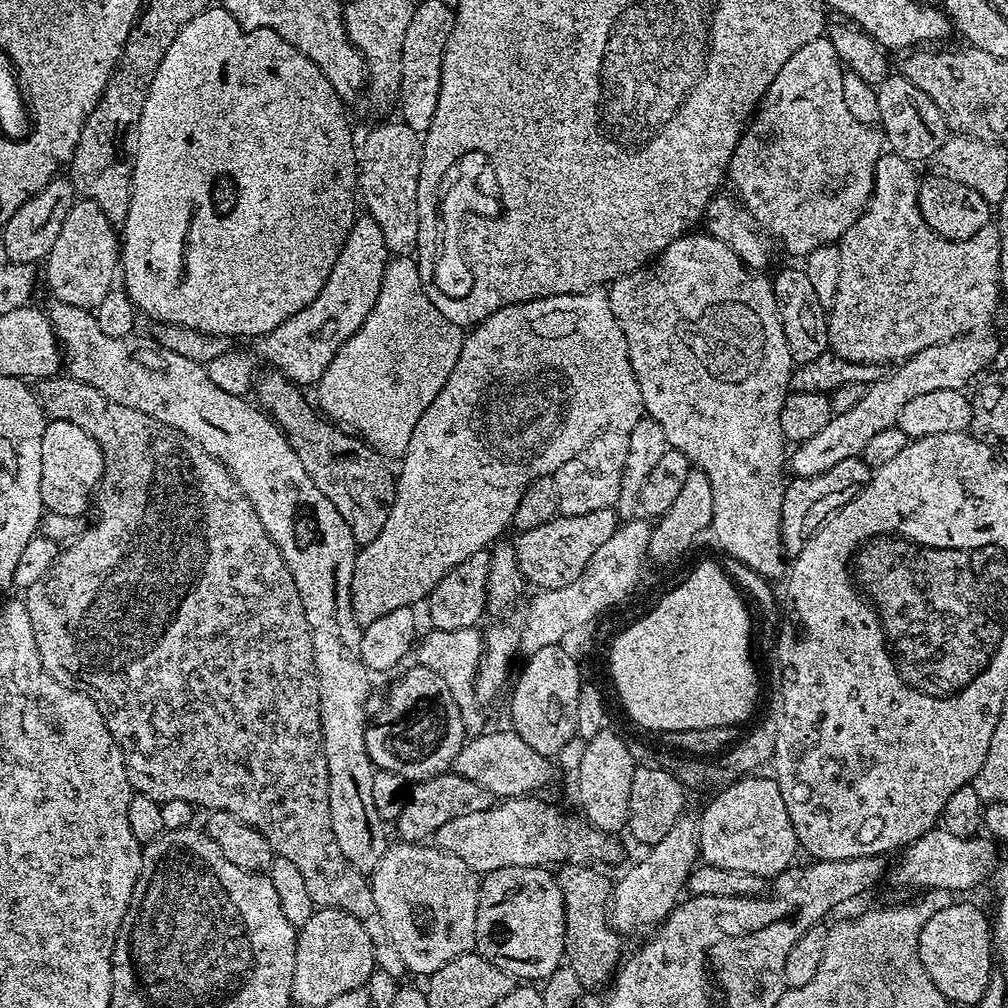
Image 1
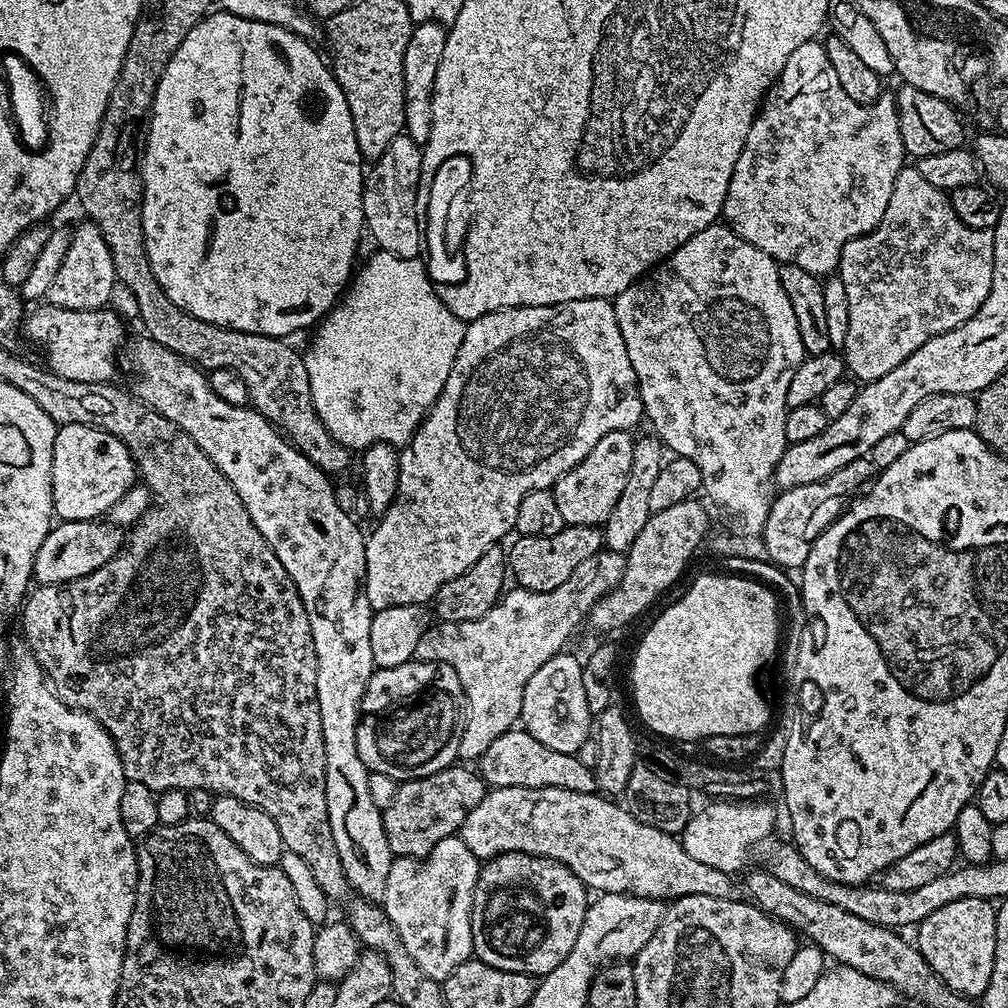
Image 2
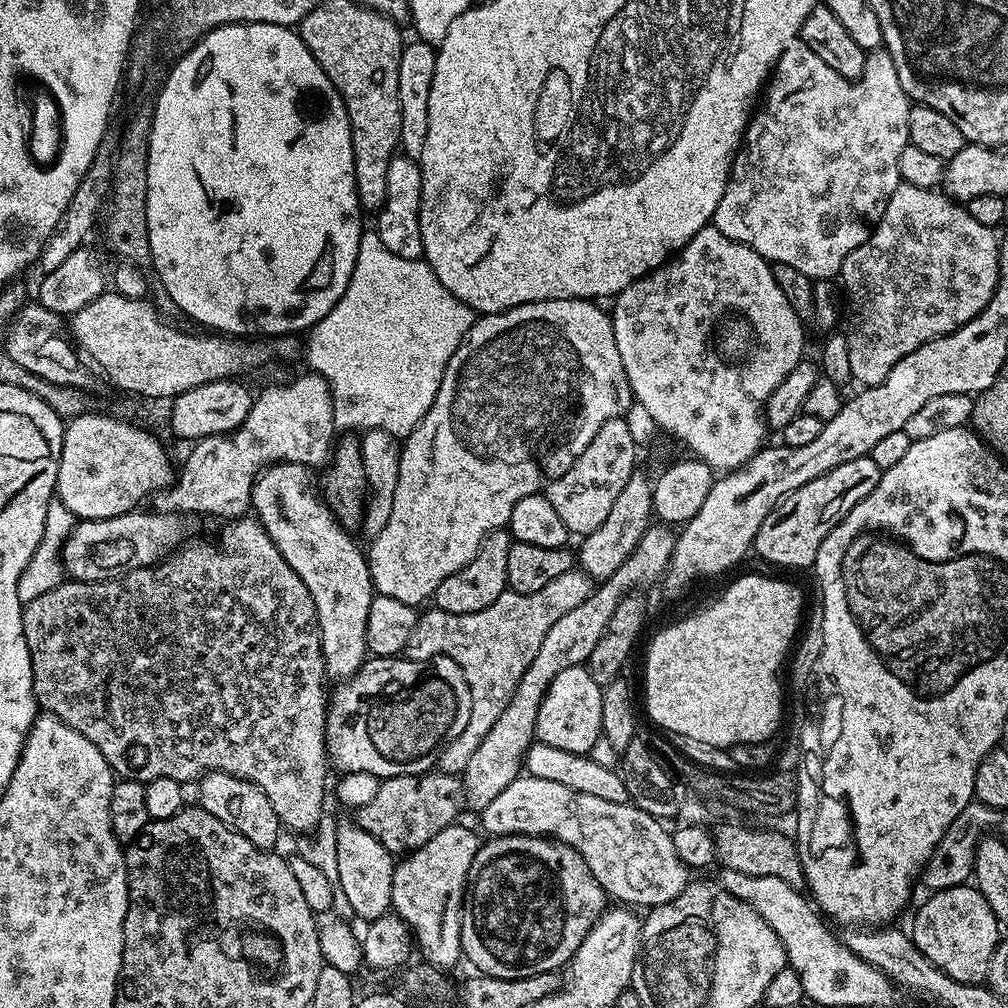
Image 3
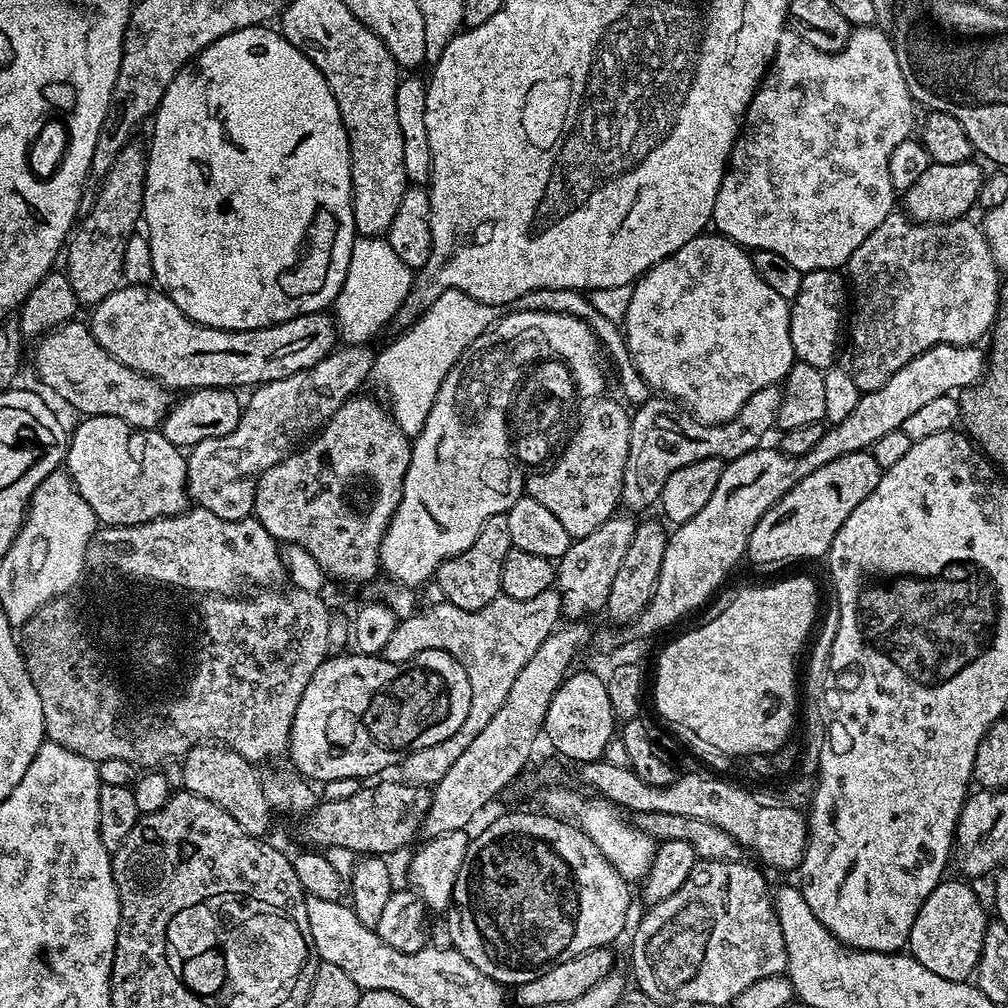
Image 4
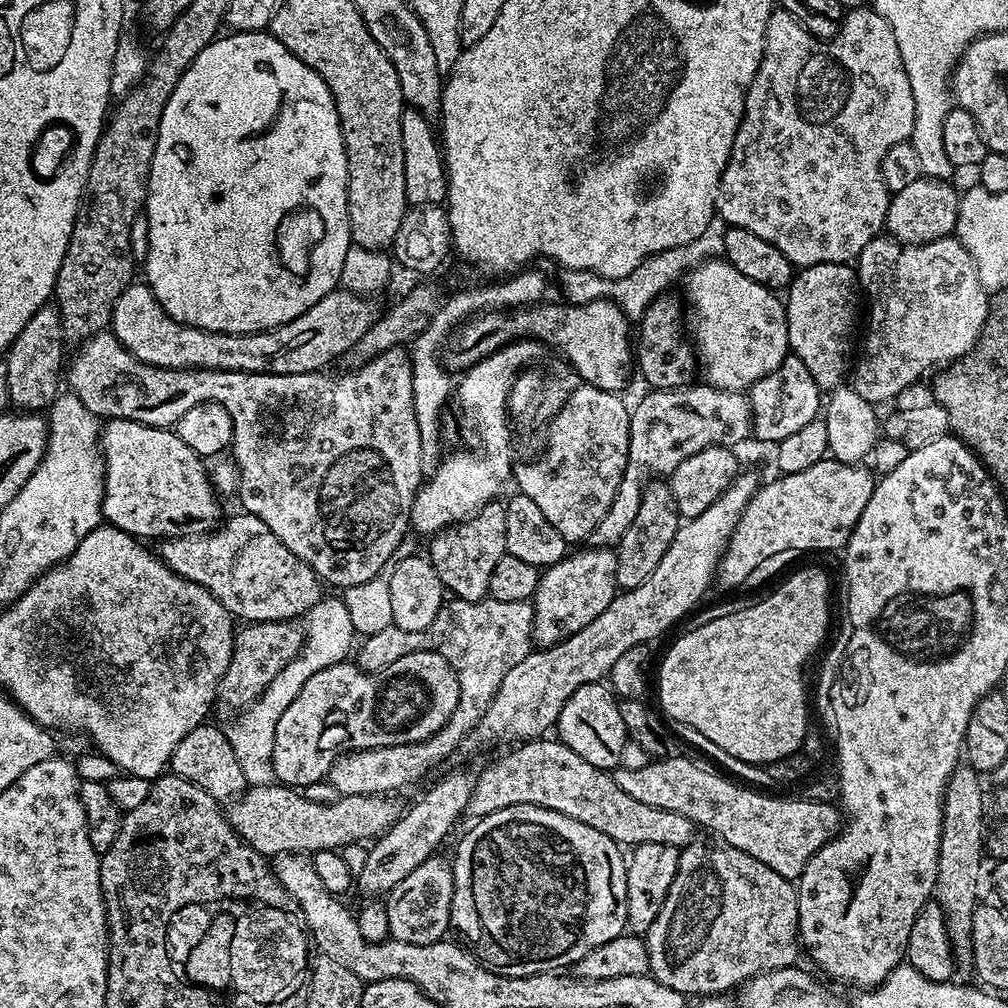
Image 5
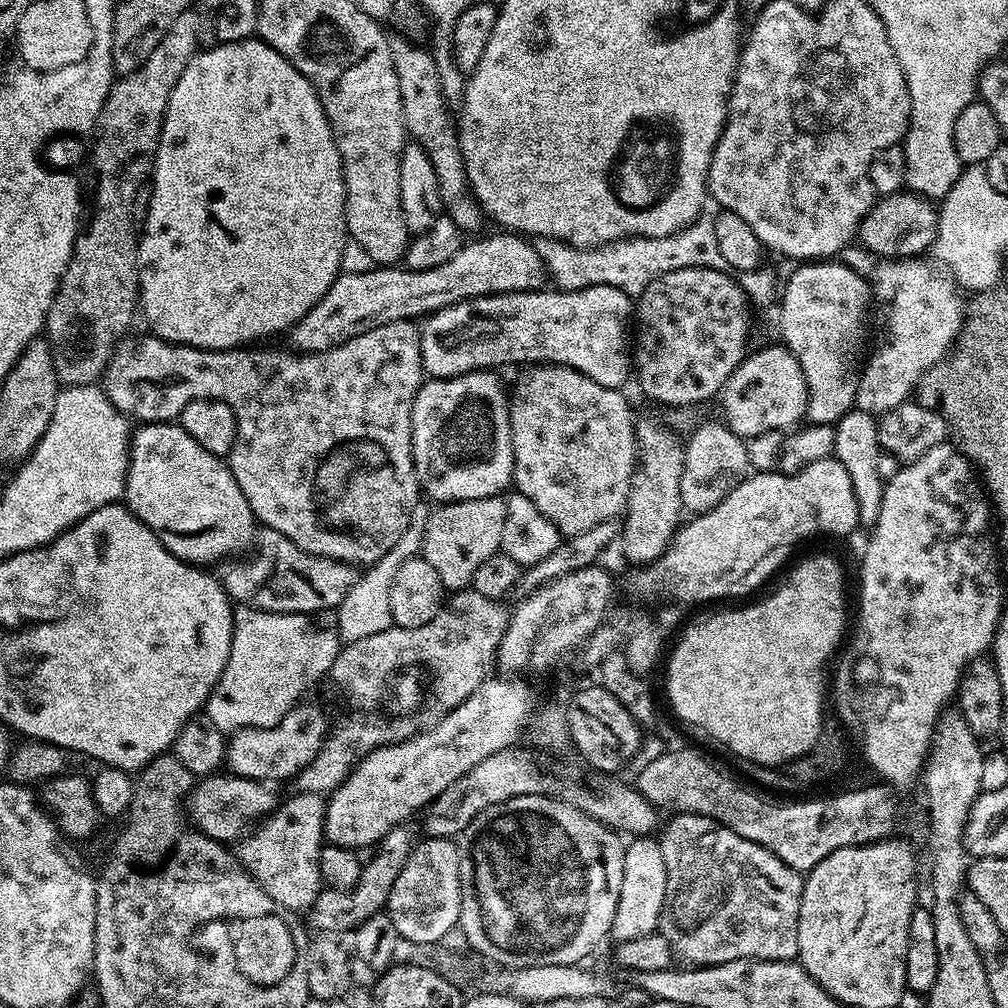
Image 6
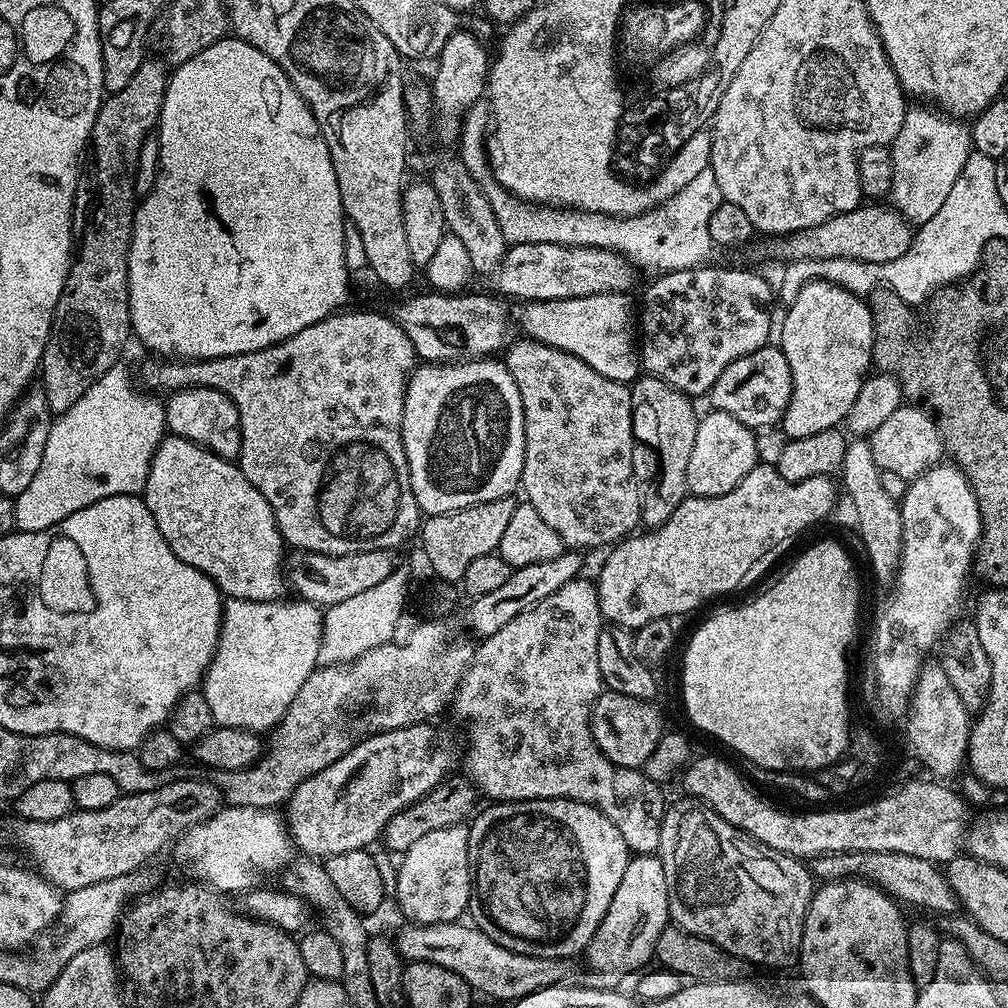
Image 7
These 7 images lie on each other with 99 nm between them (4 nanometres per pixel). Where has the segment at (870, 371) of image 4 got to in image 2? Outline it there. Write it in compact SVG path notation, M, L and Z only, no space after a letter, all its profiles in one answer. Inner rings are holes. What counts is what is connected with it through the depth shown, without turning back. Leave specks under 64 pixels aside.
M915 166L901 168L898 178L894 178L894 194L890 194L882 222L865 236L846 242L840 255L838 276L845 284L849 302L849 325L842 349L845 369L860 382L890 374L890 370L902 366L918 346L962 326L962 322L974 316L982 302L986 302L986 294L990 294L993 274L992 230L974 230L965 226L958 214L954 214L947 191L930 186Z

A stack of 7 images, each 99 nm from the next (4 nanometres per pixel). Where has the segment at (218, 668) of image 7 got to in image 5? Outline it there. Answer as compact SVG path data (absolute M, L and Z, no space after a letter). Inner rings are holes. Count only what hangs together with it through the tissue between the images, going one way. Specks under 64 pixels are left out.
M325 595L321 598L306 614L302 627L304 645L300 647L300 652L269 682L262 695L237 715L241 716L237 718L236 724L224 728L230 746L234 746L238 766L242 766L242 774L249 785L271 784L276 780L272 769L272 755L278 718L282 718L290 702L300 698L302 686L306 686L306 682L310 682L310 678L314 678L318 670L326 670L326 666L345 663L351 657L348 656L351 652L353 655L354 645L358 640L358 633L350 620L350 612L339 595Z

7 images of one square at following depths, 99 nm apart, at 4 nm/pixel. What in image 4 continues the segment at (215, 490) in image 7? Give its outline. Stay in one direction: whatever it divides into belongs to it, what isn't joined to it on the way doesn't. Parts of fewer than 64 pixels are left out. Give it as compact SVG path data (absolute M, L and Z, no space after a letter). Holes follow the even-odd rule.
M86 416L79 422L81 424L70 432L66 471L101 525L134 526L163 516L178 516L189 507L190 497L186 491L188 462L185 453L170 443L163 431L135 428L122 422L122 418L109 416Z

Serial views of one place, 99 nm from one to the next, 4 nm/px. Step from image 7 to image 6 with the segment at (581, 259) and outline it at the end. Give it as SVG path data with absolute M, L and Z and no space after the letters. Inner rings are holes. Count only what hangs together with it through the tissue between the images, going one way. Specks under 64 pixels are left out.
M507 230L497 233L497 236L488 236L485 240L474 241L473 244L465 243L458 250L458 254L450 258L450 262L444 262L442 266L434 266L430 270L414 270L407 266L373 266L369 272L362 274L341 272L323 298L287 333L286 339L292 343L289 345L297 352L321 352L386 322L415 321L416 316L427 318L446 306L454 306L476 296L496 296L499 292L535 292L543 289L546 267L535 243L523 235Z

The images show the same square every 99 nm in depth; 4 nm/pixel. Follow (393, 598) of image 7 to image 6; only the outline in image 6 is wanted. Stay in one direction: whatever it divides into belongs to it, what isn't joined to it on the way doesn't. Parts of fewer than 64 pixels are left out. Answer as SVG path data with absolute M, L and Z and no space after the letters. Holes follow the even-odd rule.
M417 501L414 510L411 511L410 522L407 523L406 530L395 540L394 546L382 558L373 561L366 570L369 570L368 572L363 571L357 577L354 586L347 592L346 598L336 609L334 616L341 641L345 643L357 641L359 638L366 638L367 635L378 634L393 625L390 612L390 588L392 588L394 576L398 573L402 563L421 553L426 522L431 513L431 507L425 501Z

